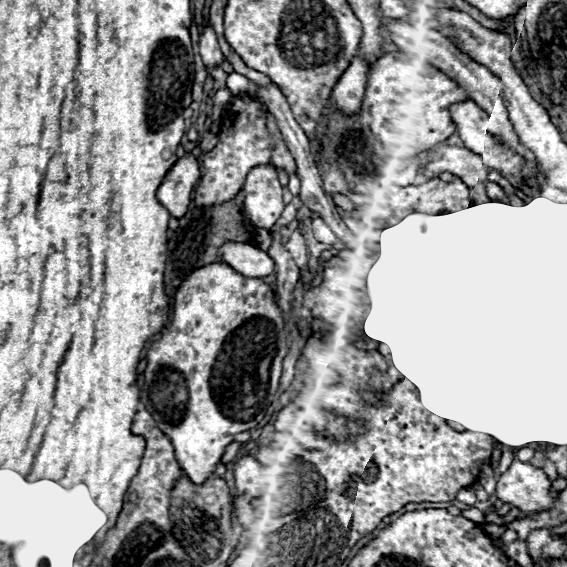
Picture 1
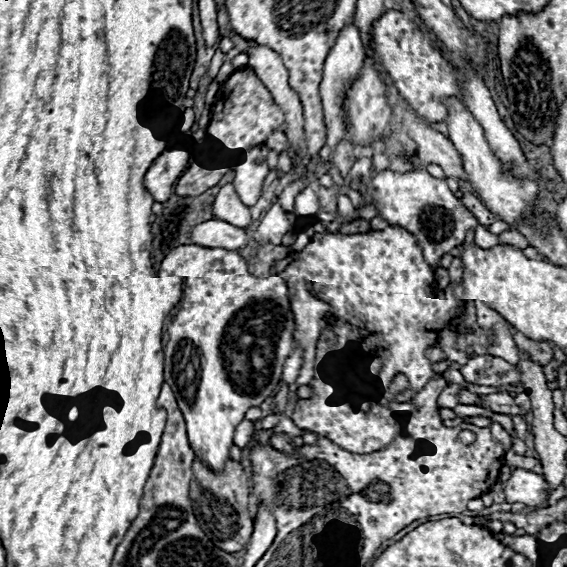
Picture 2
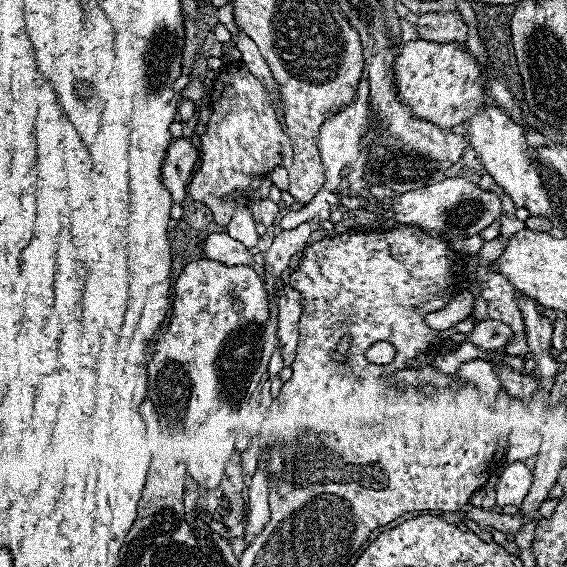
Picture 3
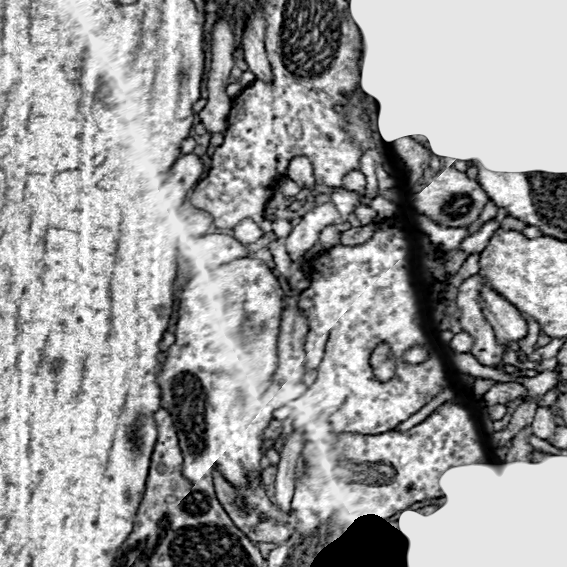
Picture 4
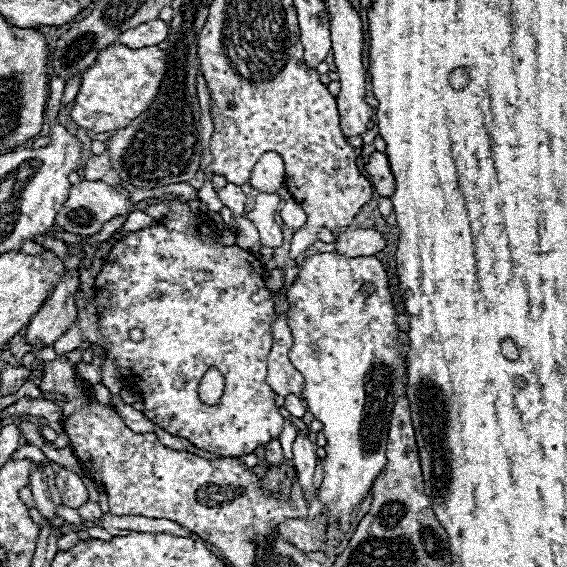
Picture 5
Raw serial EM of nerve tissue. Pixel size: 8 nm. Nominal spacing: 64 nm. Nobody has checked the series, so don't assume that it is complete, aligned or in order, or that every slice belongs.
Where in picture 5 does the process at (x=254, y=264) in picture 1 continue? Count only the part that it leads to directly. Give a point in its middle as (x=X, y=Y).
(x=351, y=244)

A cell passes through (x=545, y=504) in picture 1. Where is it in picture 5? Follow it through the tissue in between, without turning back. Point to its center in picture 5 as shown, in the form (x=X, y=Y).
(x=72, y=493)

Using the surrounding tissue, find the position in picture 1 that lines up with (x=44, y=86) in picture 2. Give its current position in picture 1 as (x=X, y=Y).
(x=42, y=109)

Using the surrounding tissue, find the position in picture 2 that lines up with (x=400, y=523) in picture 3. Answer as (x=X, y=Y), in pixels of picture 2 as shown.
(x=405, y=532)

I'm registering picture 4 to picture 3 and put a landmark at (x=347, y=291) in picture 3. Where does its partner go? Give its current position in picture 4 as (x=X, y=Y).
(x=398, y=279)

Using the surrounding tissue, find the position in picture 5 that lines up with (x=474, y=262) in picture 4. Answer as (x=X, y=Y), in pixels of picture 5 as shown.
(x=71, y=274)

